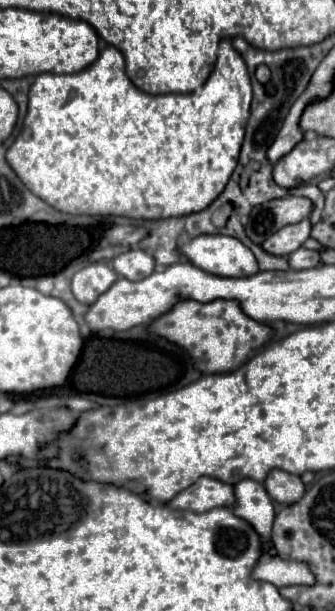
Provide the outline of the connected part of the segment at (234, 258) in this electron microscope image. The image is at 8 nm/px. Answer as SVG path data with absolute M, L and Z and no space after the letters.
M197 236L189 244L181 246L181 252L197 268L215 276L241 278L259 272L253 252L233 236Z

